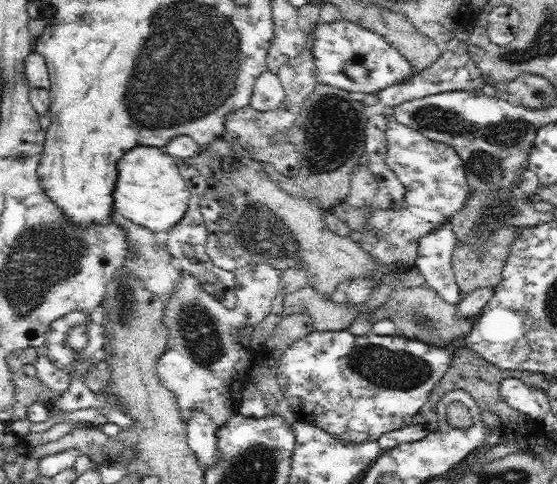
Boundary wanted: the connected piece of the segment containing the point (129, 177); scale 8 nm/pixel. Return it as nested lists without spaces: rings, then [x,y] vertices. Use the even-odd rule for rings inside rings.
[[[137,145],[121,155],[117,161],[117,183],[113,191],[114,209],[125,219],[150,229],[160,237],[169,231],[179,219],[183,219],[190,199],[177,160],[162,148],[145,145]]]

